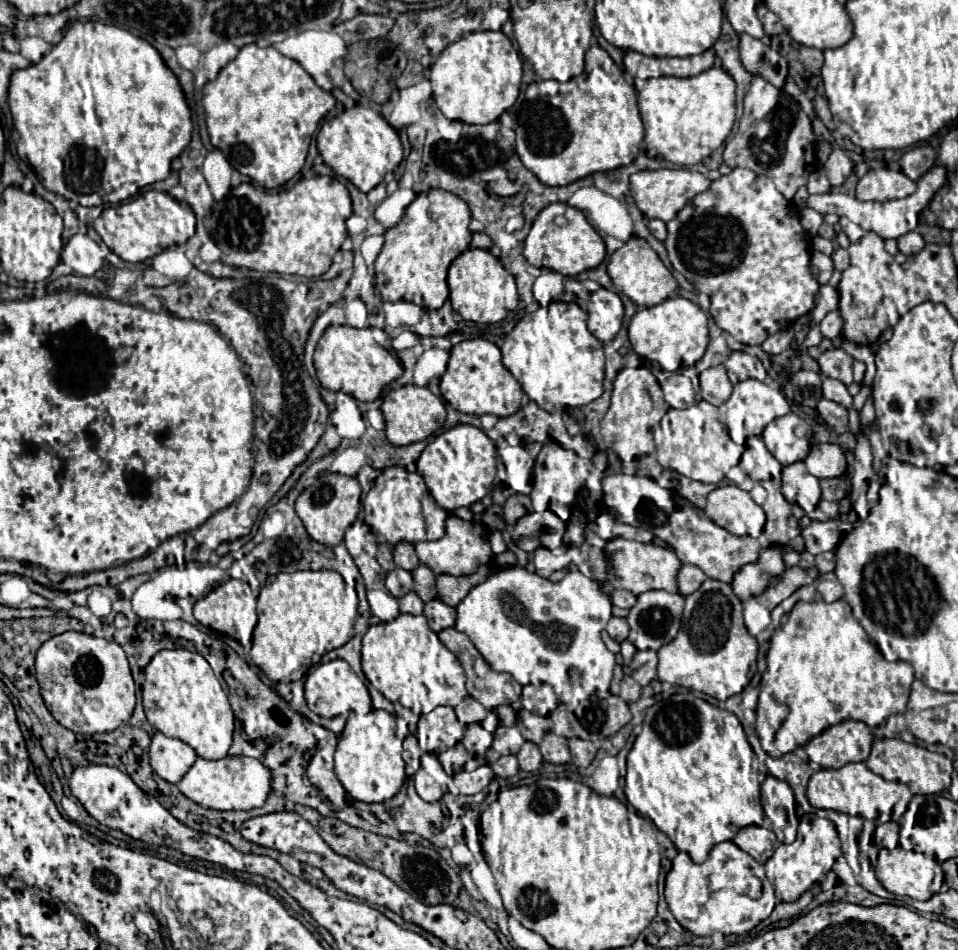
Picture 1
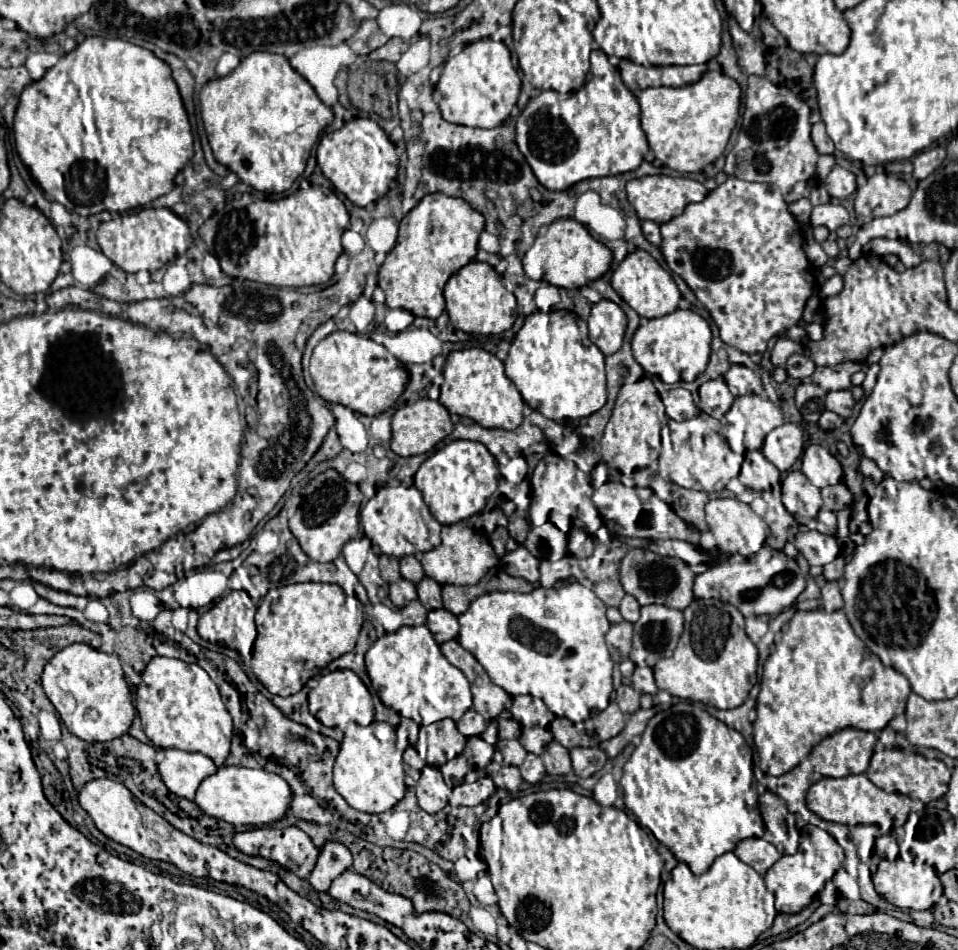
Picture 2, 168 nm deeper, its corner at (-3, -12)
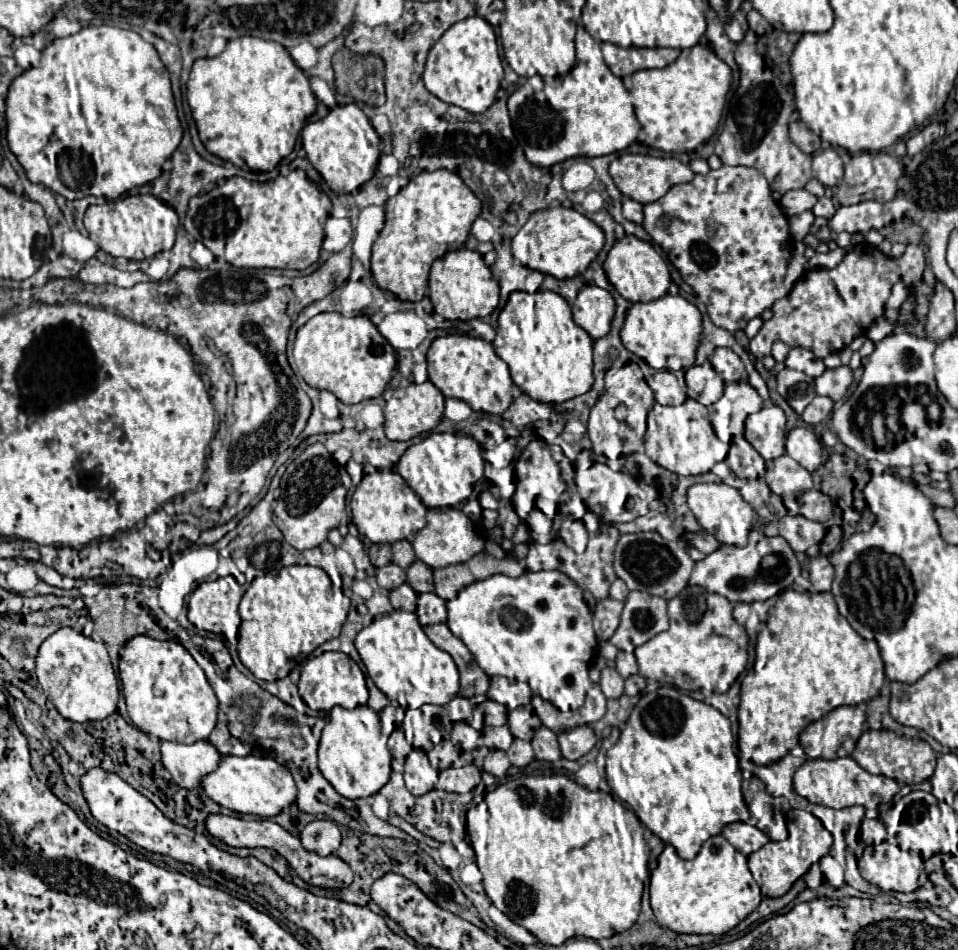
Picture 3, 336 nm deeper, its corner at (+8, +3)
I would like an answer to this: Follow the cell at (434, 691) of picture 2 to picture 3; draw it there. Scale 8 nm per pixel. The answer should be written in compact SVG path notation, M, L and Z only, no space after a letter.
M394 611L390 615L376 617L368 627L364 627L356 635L356 649L362 657L362 663L366 665L366 671L370 679L376 683L376 687L388 697L388 699L398 699L402 697L406 701L406 707L418 709L420 705L432 703L432 705L446 705L452 697L458 695L458 669L452 657L438 649L424 633L416 613L406 613L406 611Z

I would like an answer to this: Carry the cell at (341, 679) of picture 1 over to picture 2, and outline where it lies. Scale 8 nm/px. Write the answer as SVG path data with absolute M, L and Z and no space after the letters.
M335 670L319 678L319 684L309 692L309 712L323 726L339 726L347 722L357 722L361 726L369 726L373 722L373 700L365 684L351 670Z

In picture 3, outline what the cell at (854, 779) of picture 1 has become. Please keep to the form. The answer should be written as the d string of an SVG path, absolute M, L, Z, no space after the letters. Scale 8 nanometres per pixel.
M852 757L838 759L806 759L794 773L794 789L798 795L816 805L826 805L832 809L842 809L850 805L862 805L866 809L876 809L882 803L892 801L900 791L900 785L884 775L872 775L862 769Z

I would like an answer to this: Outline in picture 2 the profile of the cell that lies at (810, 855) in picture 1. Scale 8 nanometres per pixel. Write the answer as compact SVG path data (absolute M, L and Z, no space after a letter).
M805 826L801 830L799 852L793 856L783 856L765 874L765 886L775 894L777 912L783 914L801 912L805 906L809 906L813 896L819 890L823 890L825 882L829 882L835 876L841 864L843 864L843 850L837 844L837 840L817 826Z

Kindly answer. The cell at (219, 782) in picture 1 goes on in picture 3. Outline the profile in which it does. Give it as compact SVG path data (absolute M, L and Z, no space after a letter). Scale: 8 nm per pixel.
M226 755L220 761L220 767L206 775L202 781L204 793L218 805L228 807L236 813L248 813L258 817L274 817L282 809L290 807L296 801L296 783L288 767L276 763L270 757L232 757Z

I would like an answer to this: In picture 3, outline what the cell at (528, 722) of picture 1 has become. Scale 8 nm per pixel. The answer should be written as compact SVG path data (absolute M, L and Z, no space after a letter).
M526 707L512 709L512 711L508 713L508 727L510 727L510 733L512 733L516 739L530 741L540 725L542 725L542 721L540 721L530 709L526 709Z

